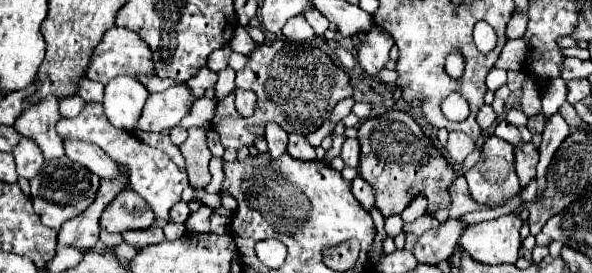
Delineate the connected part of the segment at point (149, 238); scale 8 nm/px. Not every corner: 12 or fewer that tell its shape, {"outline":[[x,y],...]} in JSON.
{"outline":[[160,225],[144,231],[122,233],[124,243],[142,249],[162,243],[164,233]]}

